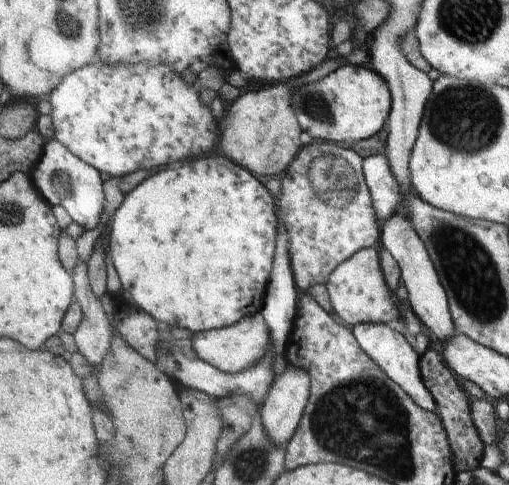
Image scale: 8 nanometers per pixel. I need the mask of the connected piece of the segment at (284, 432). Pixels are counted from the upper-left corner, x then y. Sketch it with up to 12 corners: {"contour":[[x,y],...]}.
{"contour":[[289,364],[260,408],[270,442],[285,447],[311,395],[305,369]]}

